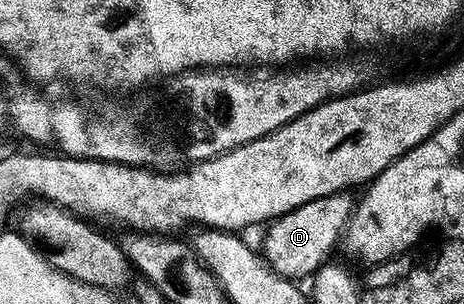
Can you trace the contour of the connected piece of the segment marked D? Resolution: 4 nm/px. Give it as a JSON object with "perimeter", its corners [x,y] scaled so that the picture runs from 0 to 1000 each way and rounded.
{"perimeter":[[[733,632],[716,645],[668,658],[647,684],[593,717],[580,737],[580,760],[569,793],[567,842],[584,885],[631,924],[666,914],[705,862],[707,832],[726,806],[761,717],[767,668],[756,638]]]}

